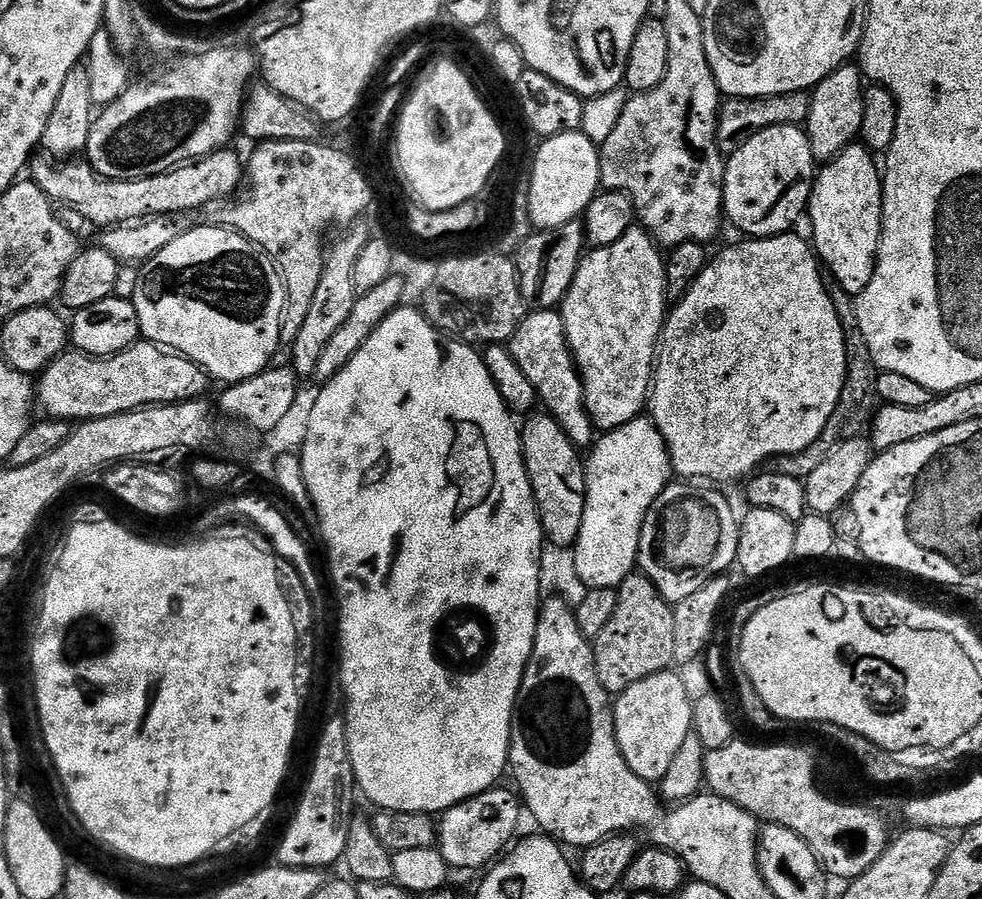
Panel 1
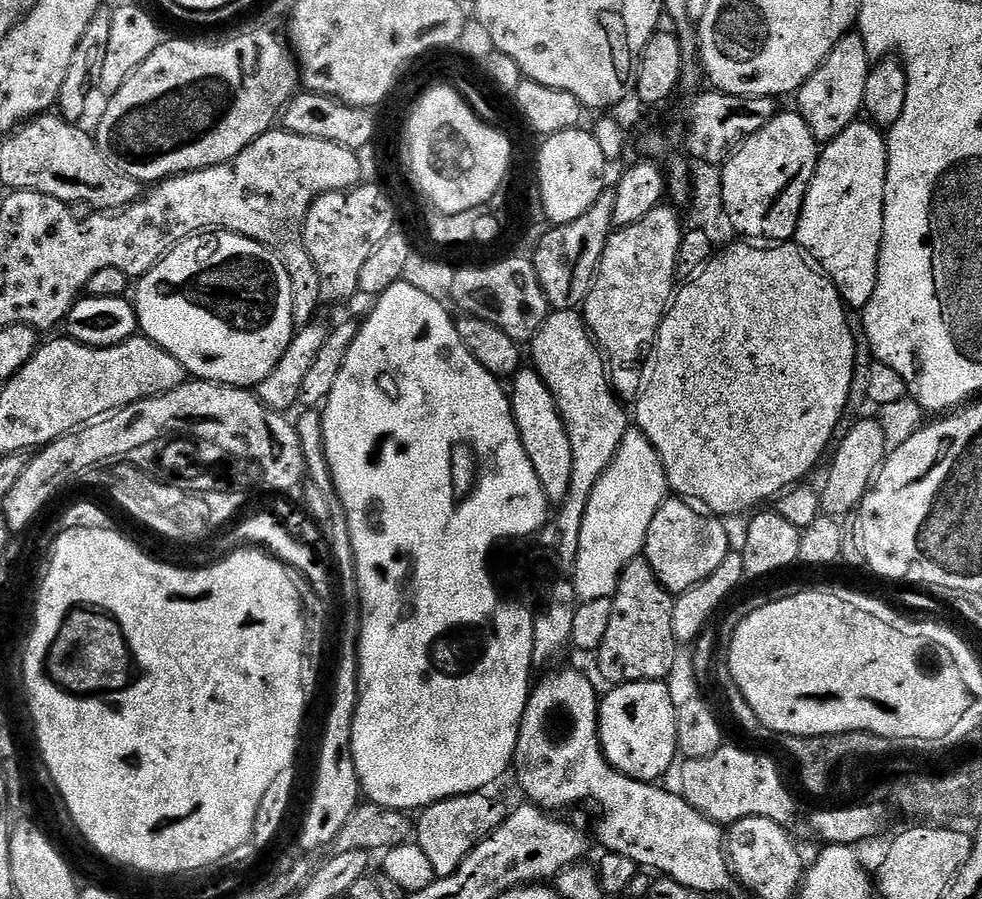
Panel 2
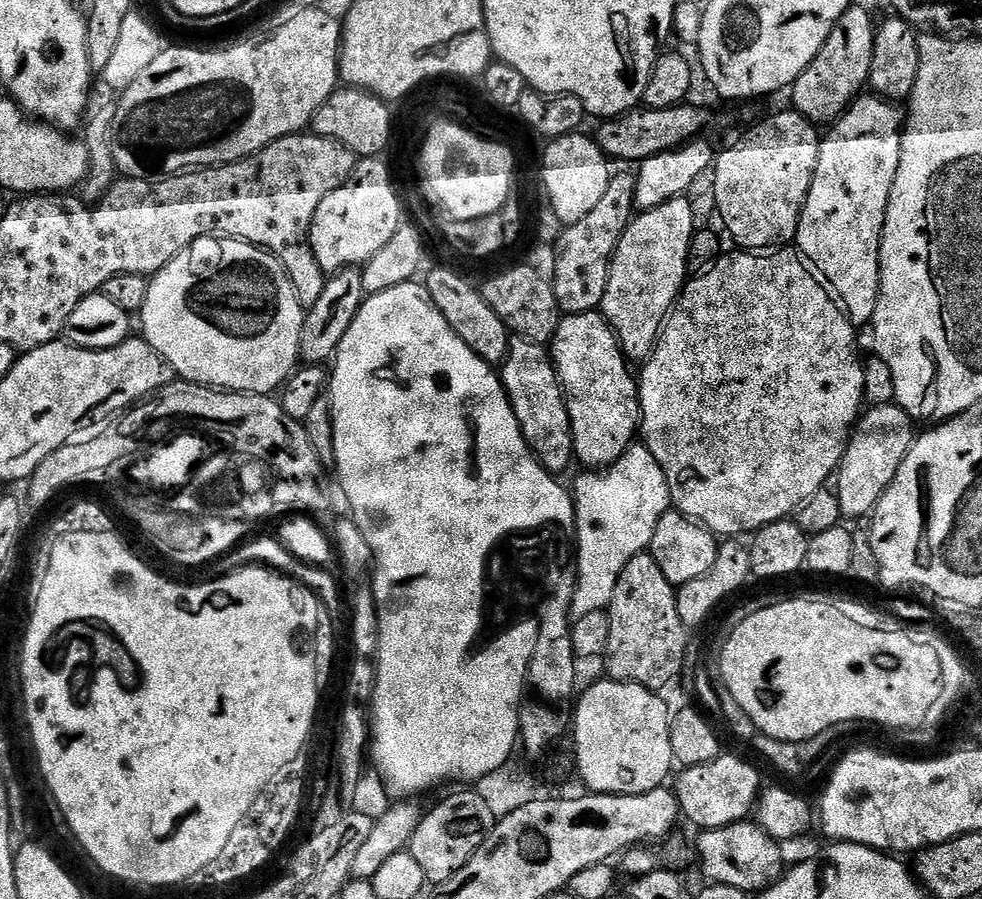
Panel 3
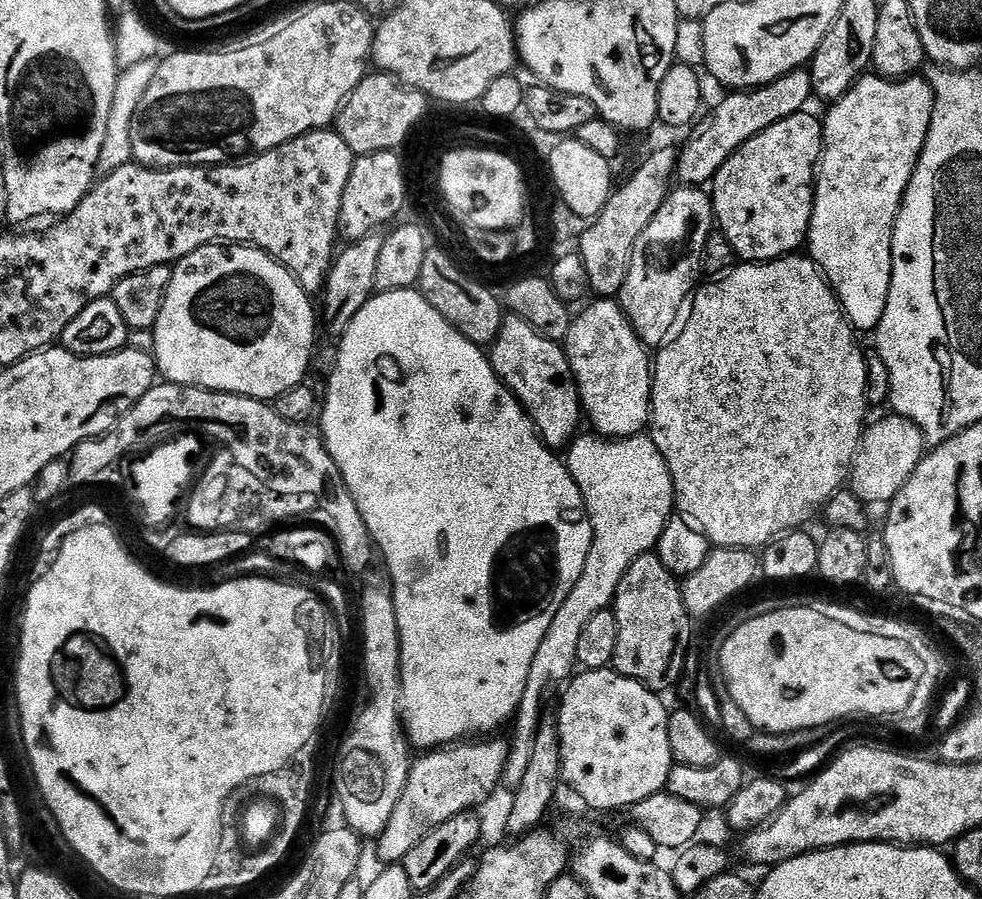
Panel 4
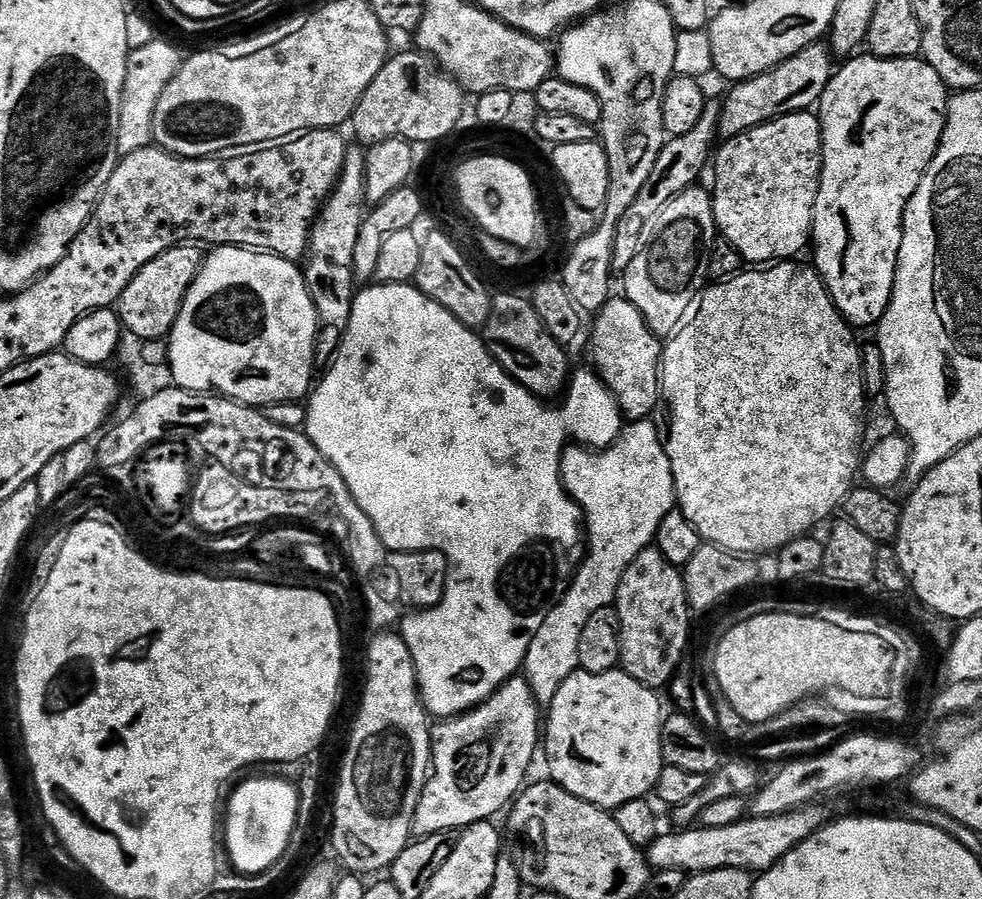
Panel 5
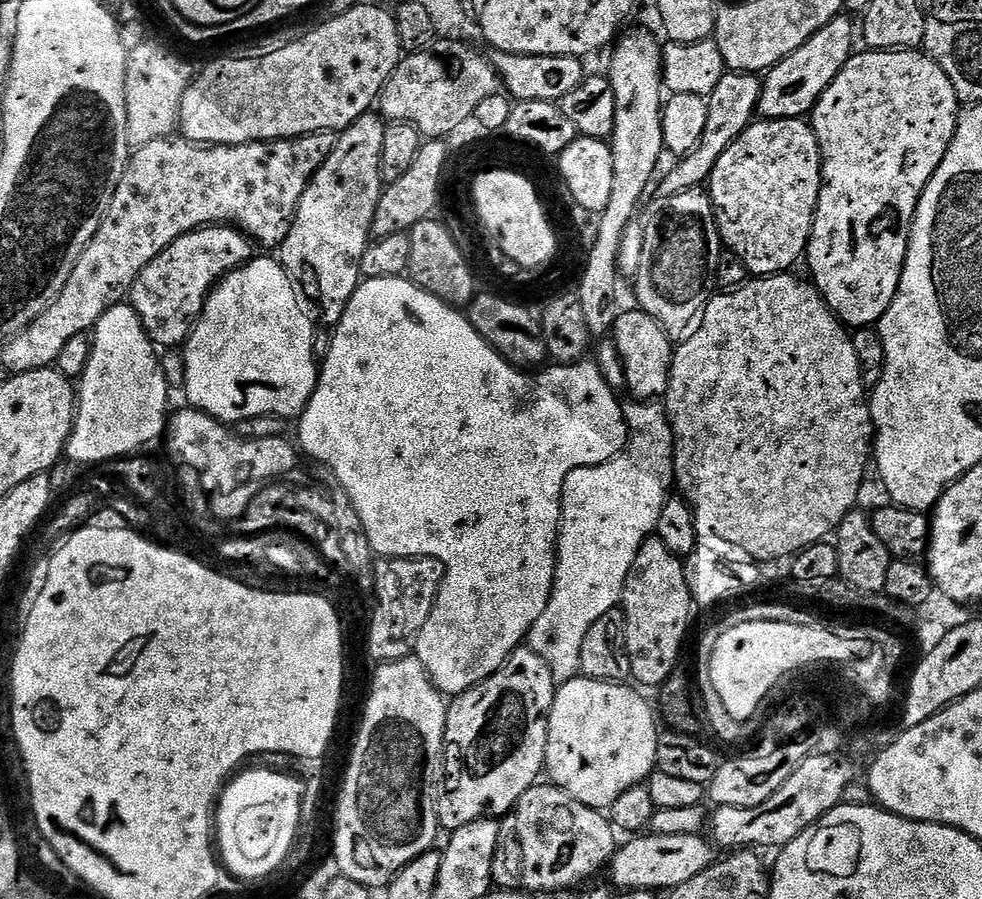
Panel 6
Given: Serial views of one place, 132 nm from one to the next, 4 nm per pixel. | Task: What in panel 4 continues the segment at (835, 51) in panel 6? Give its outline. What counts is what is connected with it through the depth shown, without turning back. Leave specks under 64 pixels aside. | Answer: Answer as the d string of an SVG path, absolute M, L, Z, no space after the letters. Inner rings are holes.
M807 67L796 68L790 74L774 82L751 90L736 90L717 106L713 112L705 111L697 119L694 127L687 133L688 141L678 152L676 176L684 186L704 186L716 177L719 170L742 145L750 142L762 130L805 111L809 107L808 99L813 99L812 73Z

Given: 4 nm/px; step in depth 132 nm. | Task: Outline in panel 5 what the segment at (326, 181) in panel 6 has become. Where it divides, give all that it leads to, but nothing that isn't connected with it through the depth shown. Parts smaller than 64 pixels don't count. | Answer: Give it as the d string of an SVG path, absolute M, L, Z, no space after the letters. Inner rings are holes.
M349 147L342 166L342 174L331 196L321 208L320 217L312 225L312 237L308 240L308 255L302 264L304 281L316 307L316 316L320 320L320 329L316 333L316 345L314 346L314 365L320 370L327 369L331 365L336 351L340 348L340 340L344 337L344 331L350 322L352 301L356 299L357 293L357 289L352 288L352 284L357 283L354 274L354 245L358 242L358 230L362 230L368 199L366 198L366 155L359 147L356 147L357 149L355 147Z

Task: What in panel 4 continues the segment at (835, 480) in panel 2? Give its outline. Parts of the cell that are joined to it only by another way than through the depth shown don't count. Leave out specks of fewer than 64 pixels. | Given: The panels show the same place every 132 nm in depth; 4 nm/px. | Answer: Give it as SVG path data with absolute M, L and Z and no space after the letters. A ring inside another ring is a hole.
M889 414L882 422L865 427L856 459L852 462L850 490L865 506L887 506L900 493L902 486L906 486L925 455L926 441L920 427L904 416Z

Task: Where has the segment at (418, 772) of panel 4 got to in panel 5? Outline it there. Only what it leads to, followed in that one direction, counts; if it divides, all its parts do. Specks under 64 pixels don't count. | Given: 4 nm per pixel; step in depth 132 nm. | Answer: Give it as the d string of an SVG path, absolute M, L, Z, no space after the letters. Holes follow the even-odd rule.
M520 674L507 680L490 699L471 712L437 723L434 728L430 775L412 819L413 837L456 832L470 827L474 822L492 820L500 811L503 813L515 801L529 779L528 767L536 756L536 743L539 740L541 743L542 708L537 704L527 679Z

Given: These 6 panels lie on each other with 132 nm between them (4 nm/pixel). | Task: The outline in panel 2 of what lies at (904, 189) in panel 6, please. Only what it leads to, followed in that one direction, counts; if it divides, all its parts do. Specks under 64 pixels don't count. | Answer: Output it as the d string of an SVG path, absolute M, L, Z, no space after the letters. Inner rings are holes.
M857 122L846 126L838 138L827 141L819 153L816 169L812 175L812 181L808 187L808 193L804 199L804 205L800 211L800 221L796 227L795 243L799 244L809 257L818 265L821 272L832 281L832 285L838 290L845 305L852 310L862 310L874 298L874 286L878 282L878 262L880 261L880 247L882 246L882 234L884 233L884 187L886 186L886 174L888 173L888 141L885 133L871 122Z

